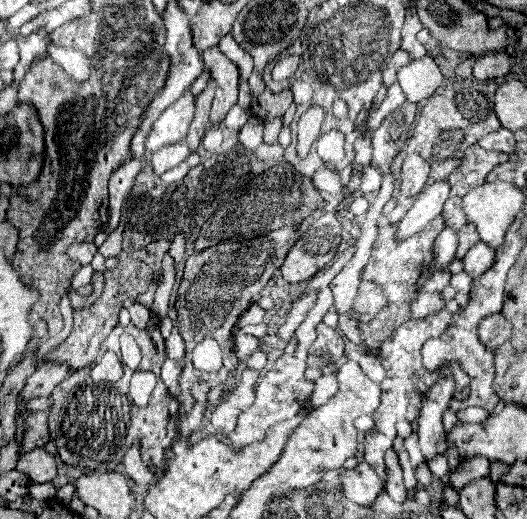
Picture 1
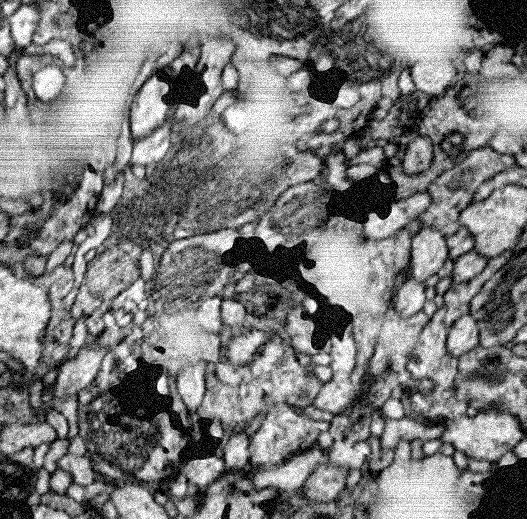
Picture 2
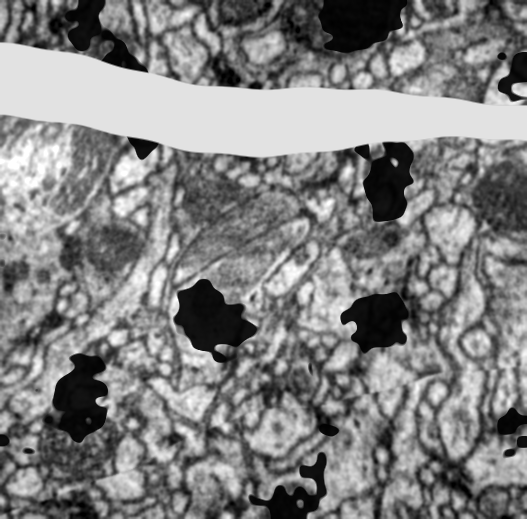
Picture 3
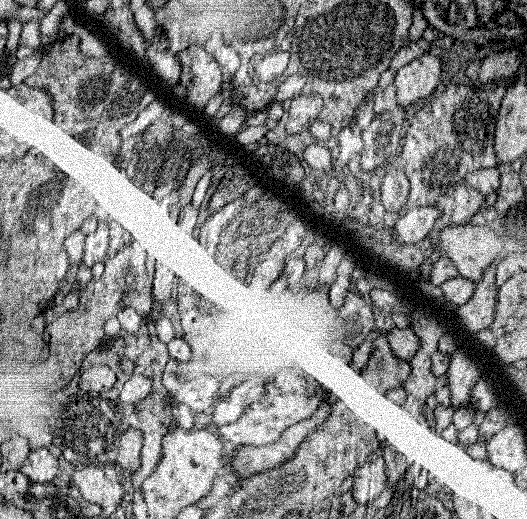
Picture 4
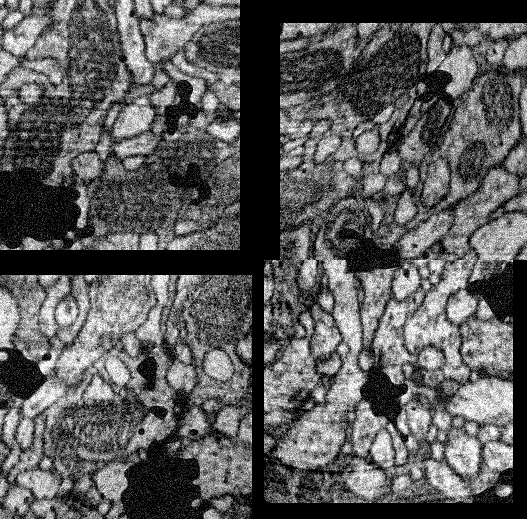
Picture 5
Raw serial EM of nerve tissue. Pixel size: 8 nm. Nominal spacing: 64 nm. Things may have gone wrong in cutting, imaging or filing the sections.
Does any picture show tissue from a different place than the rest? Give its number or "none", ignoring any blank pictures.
none

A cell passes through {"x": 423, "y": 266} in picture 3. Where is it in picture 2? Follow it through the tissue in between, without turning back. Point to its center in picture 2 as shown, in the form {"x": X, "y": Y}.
{"x": 461, "y": 243}

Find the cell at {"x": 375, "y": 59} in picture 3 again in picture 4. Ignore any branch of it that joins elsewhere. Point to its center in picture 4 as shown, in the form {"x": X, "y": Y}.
{"x": 384, "y": 100}

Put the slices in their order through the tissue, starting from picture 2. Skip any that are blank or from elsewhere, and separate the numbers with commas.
2, 5, 1, 4, 3

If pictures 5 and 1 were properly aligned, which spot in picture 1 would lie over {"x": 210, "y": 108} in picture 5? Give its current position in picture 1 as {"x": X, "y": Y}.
{"x": 248, "y": 103}

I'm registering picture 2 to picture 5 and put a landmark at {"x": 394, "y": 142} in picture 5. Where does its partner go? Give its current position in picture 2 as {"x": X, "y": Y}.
{"x": 362, "y": 127}

